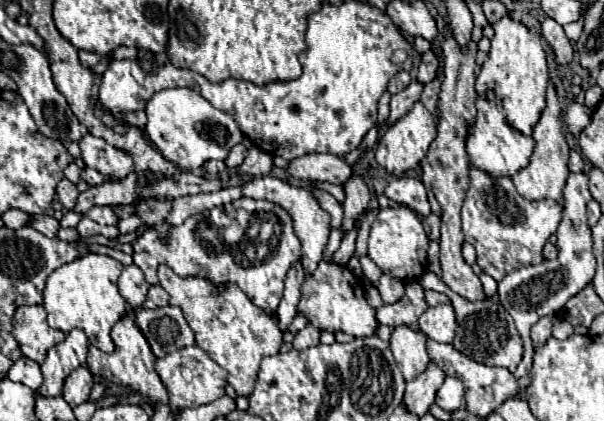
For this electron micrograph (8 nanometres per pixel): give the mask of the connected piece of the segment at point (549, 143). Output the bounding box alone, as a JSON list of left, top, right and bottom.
[512,84,570,206]

